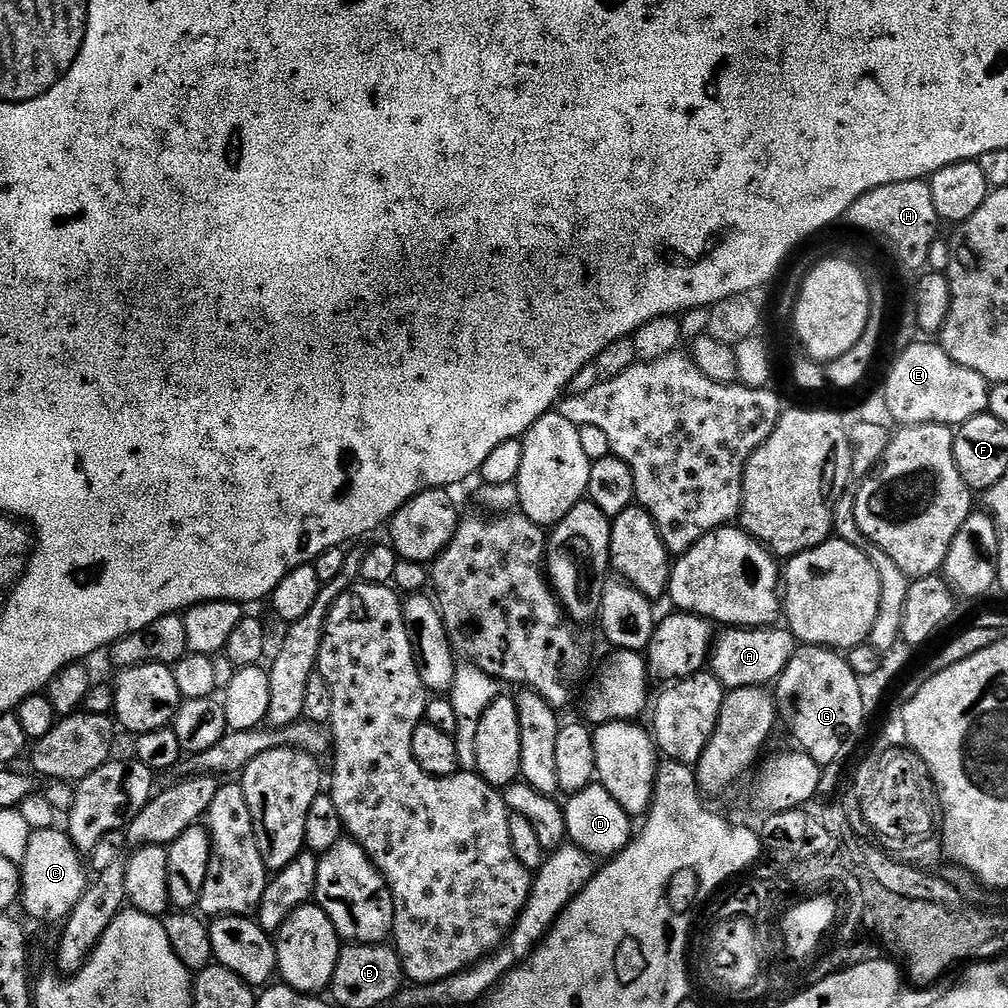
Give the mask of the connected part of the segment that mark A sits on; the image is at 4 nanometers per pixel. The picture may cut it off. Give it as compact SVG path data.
M784 626L762 628L729 627L721 638L715 641L710 653L710 671L723 682L725 689L754 686L763 688L777 683L787 668L787 663L795 656L798 641Z

